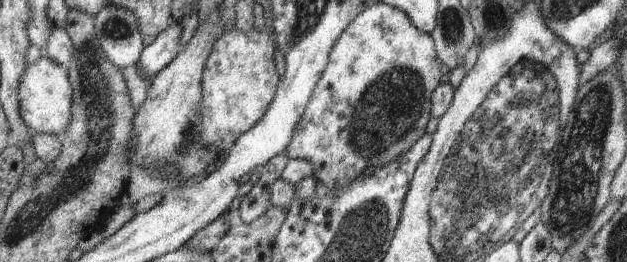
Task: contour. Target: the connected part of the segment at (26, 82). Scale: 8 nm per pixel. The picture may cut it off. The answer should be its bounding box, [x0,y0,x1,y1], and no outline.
[21,57,73,137]

